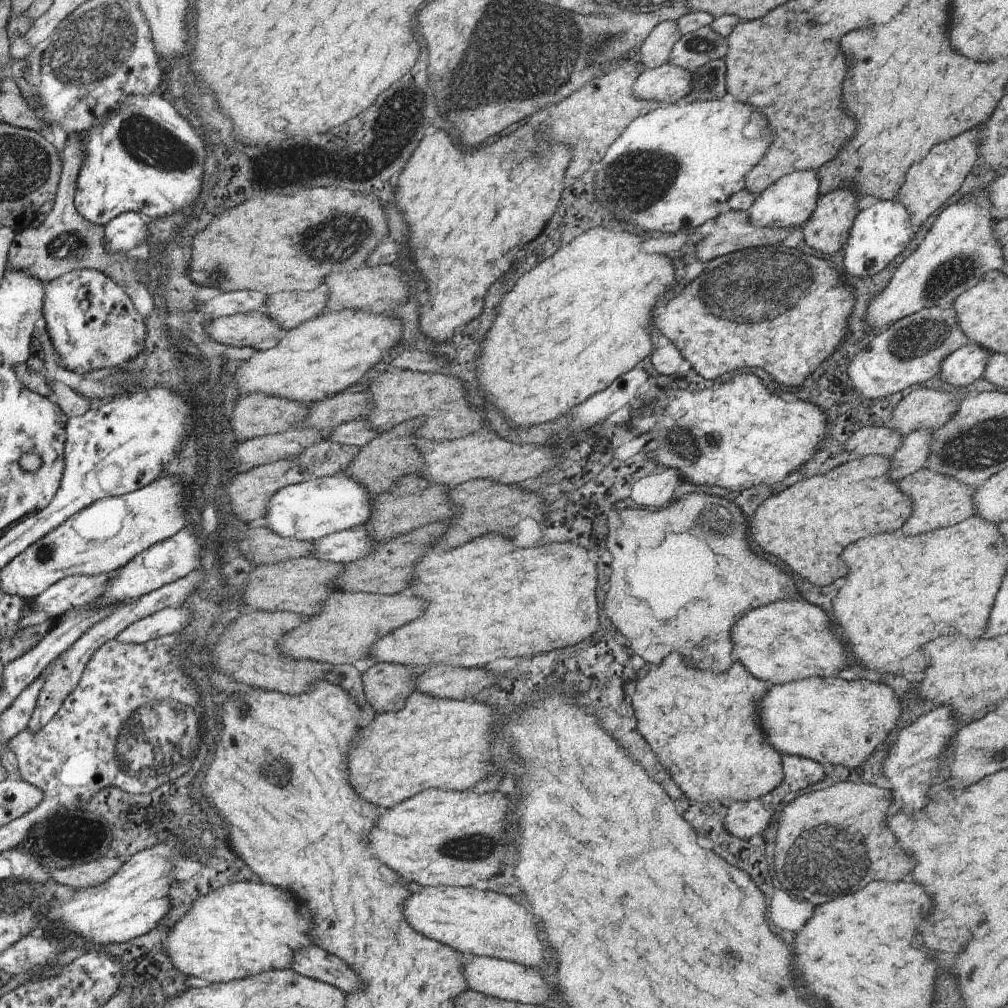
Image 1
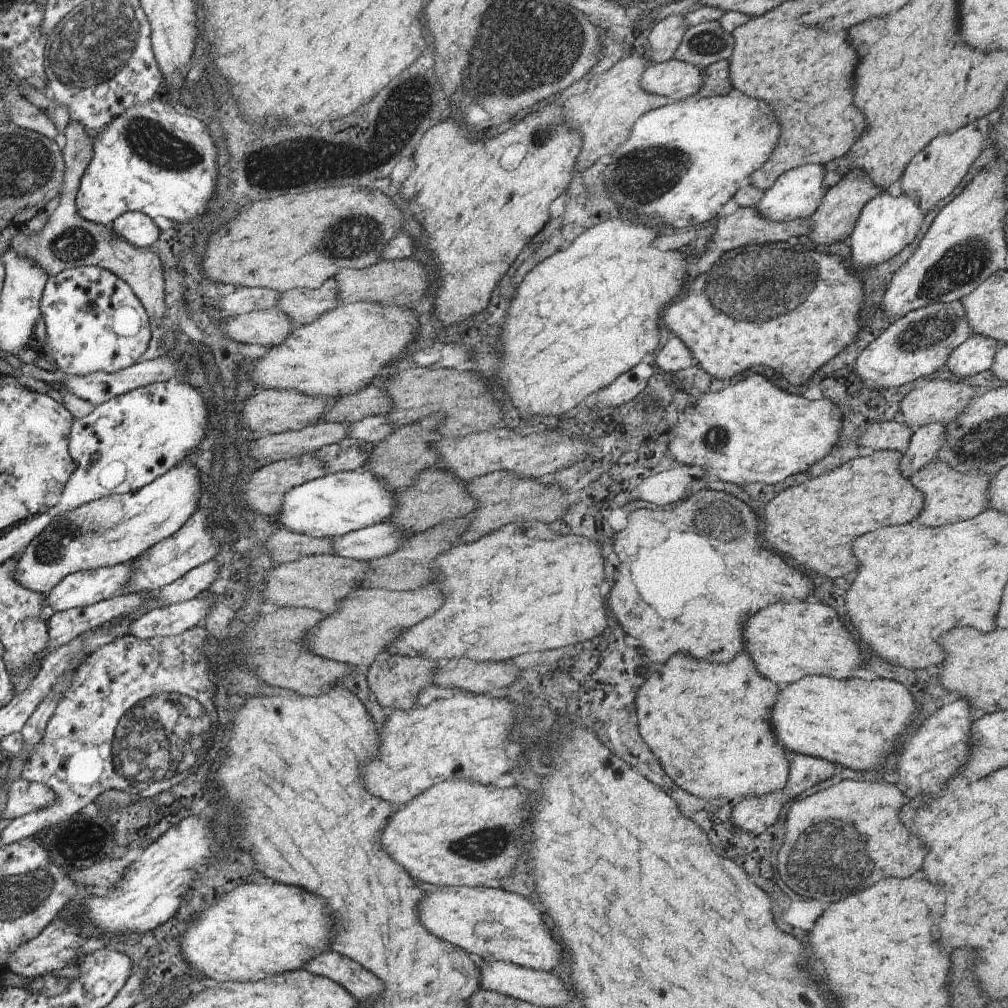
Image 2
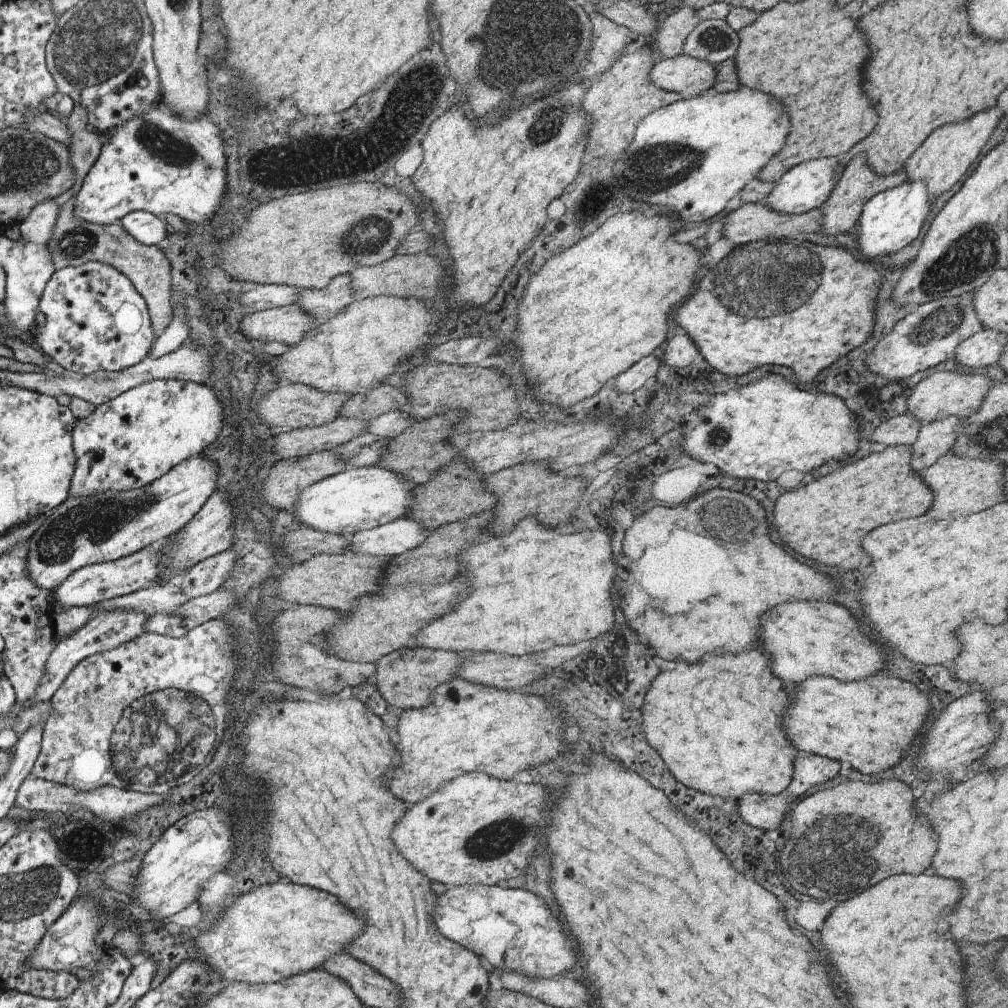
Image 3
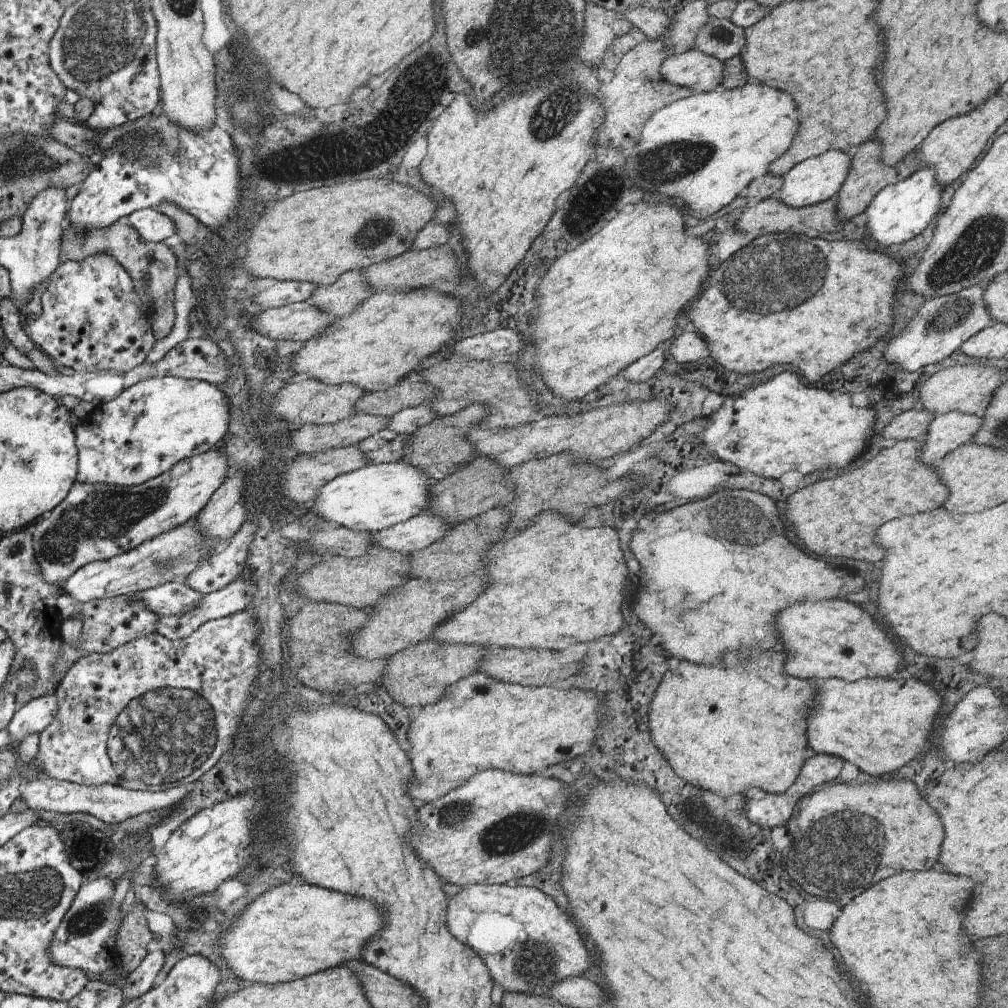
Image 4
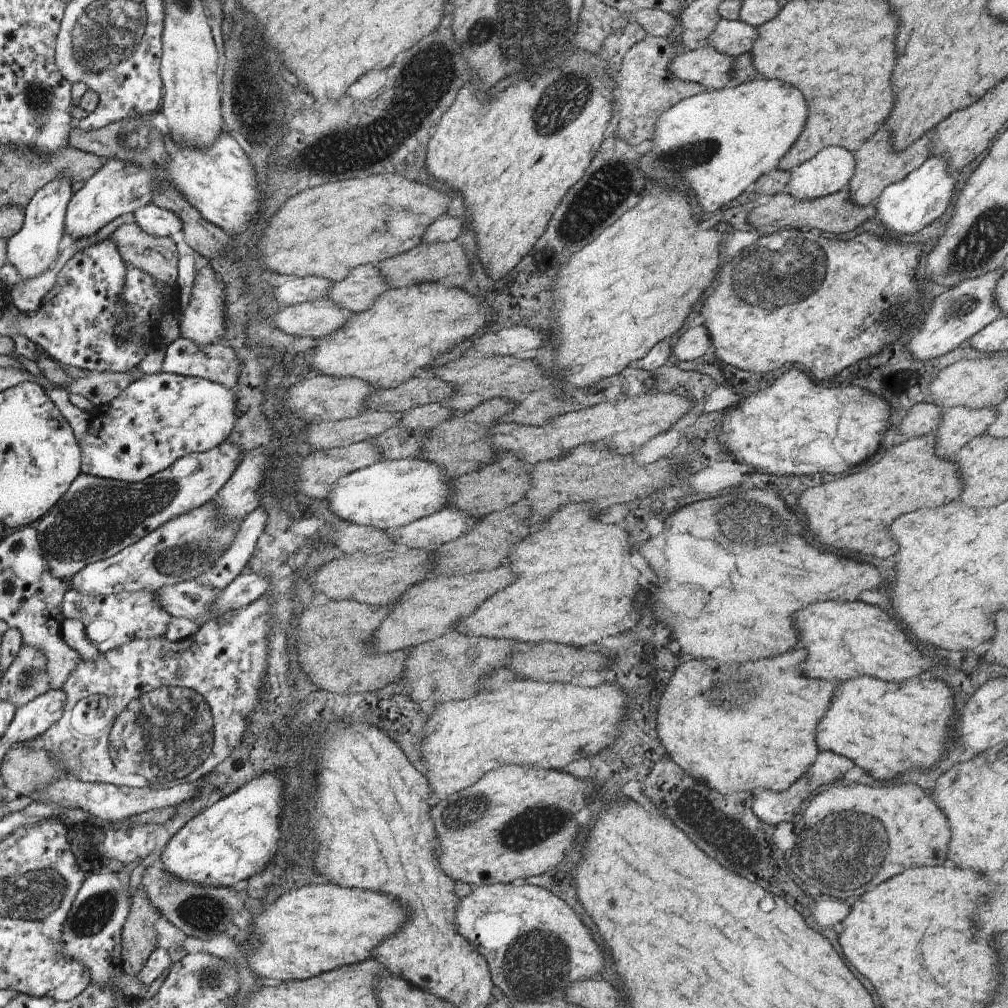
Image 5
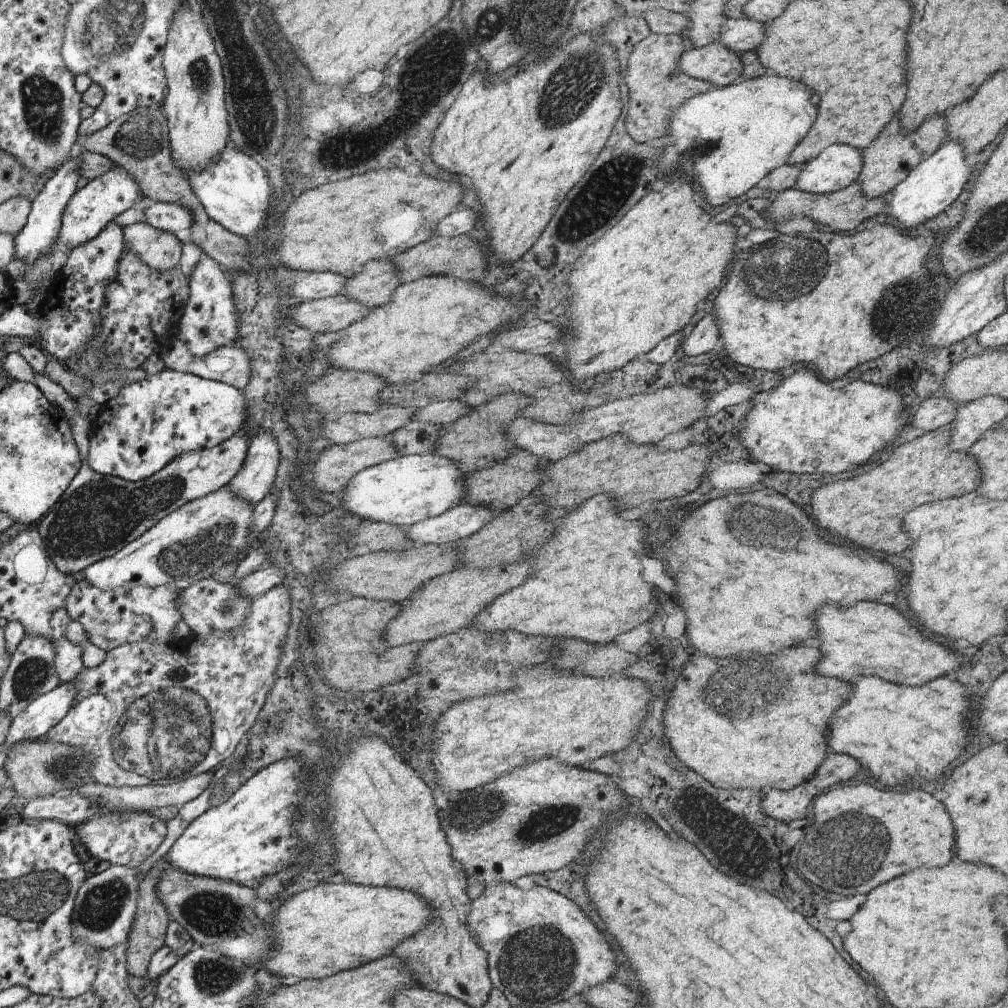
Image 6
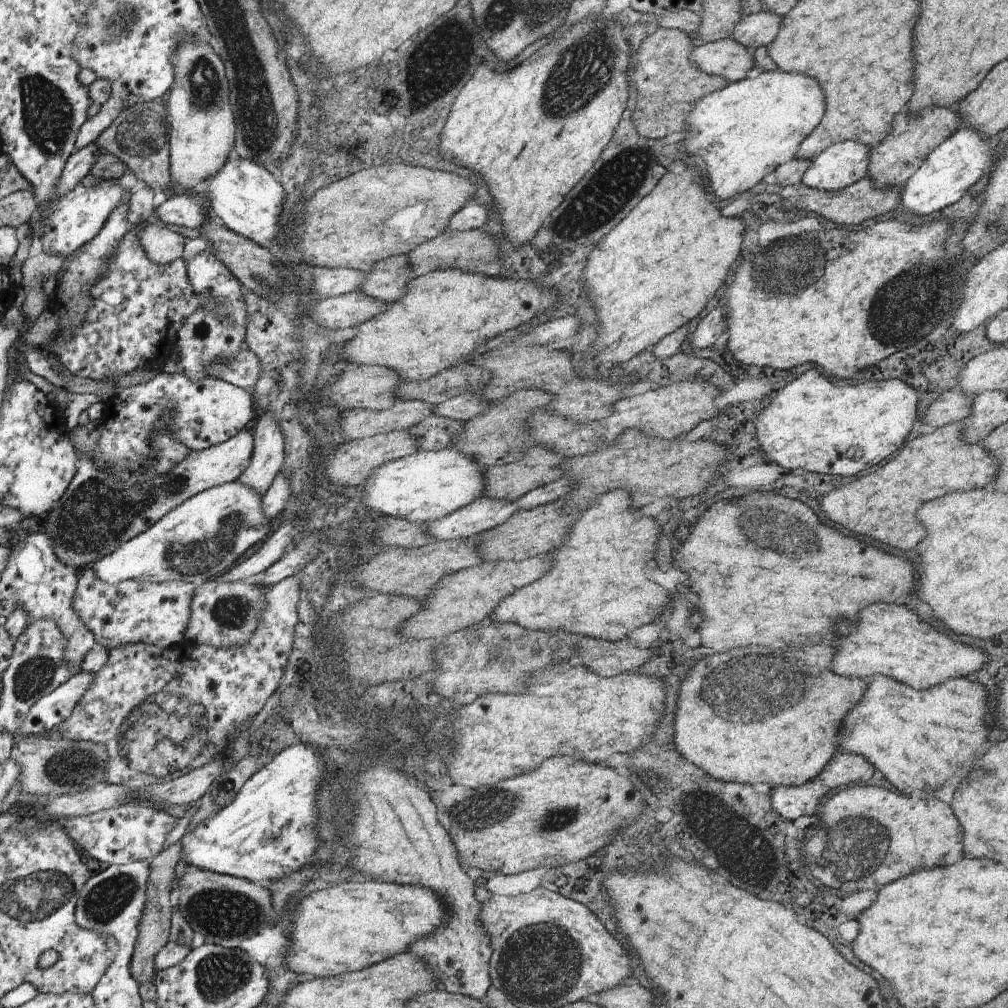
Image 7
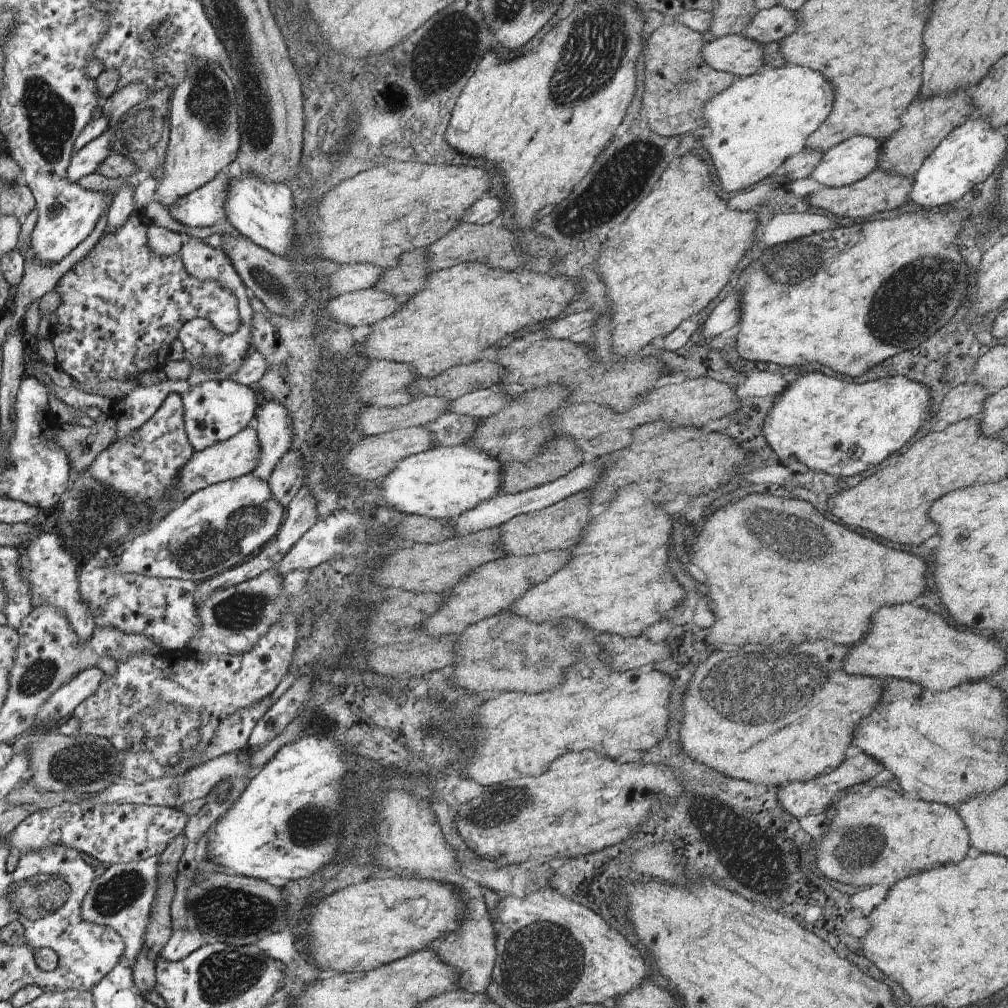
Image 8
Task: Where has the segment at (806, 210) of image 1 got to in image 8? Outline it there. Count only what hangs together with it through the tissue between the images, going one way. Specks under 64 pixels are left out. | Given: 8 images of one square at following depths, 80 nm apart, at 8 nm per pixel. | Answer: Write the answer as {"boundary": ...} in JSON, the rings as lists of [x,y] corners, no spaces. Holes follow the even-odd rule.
{"boundary":[[[854,136],[826,150],[808,178],[834,188],[856,183],[877,169],[881,147],[876,138]]]}

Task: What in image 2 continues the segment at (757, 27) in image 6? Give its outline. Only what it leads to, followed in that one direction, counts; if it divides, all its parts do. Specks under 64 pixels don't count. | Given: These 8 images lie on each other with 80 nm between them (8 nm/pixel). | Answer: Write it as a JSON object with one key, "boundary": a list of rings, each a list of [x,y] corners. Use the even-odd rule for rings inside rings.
{"boundary":[[[718,21],[702,22],[687,30],[673,59],[704,69],[714,62],[729,60],[733,49],[732,33],[722,30]]]}

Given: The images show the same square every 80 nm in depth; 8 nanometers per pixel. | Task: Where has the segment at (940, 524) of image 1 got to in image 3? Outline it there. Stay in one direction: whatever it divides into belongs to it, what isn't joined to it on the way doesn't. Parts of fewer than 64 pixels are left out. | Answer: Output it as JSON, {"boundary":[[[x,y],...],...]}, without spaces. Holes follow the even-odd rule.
{"boundary":[[[952,453],[942,456],[933,466],[919,473],[922,482],[928,486],[928,490],[932,490],[934,496],[926,515],[930,520],[954,520],[986,511],[997,503],[1002,503],[1006,500],[1002,482],[1004,468],[1006,465],[1002,462],[982,462],[974,458],[960,458]]]}

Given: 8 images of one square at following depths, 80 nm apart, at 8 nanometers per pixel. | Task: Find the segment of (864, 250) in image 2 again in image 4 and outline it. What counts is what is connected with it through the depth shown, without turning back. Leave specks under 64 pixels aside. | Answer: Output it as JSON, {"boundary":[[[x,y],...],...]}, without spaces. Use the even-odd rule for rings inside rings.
{"boundary":[[[934,168],[917,170],[910,178],[898,184],[886,186],[878,192],[864,212],[866,214],[866,233],[882,246],[901,244],[912,240],[924,230],[942,208],[944,186],[936,182]]]}

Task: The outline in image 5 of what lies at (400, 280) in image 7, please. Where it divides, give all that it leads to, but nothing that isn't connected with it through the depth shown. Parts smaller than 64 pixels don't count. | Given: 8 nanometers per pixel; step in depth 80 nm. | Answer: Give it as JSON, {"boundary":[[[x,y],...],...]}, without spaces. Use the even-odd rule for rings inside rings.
{"boundary":[[[361,265],[341,282],[333,283],[326,298],[354,315],[368,310],[372,302],[389,289],[388,282],[376,265]]]}

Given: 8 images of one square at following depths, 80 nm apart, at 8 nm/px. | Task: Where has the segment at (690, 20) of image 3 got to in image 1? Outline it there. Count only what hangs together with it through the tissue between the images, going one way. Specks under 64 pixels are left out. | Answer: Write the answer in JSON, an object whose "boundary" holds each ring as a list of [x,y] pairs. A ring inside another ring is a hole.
{"boundary":[[[666,20],[652,28],[640,47],[640,60],[646,69],[654,69],[669,62],[673,47],[681,37],[676,21]]]}

